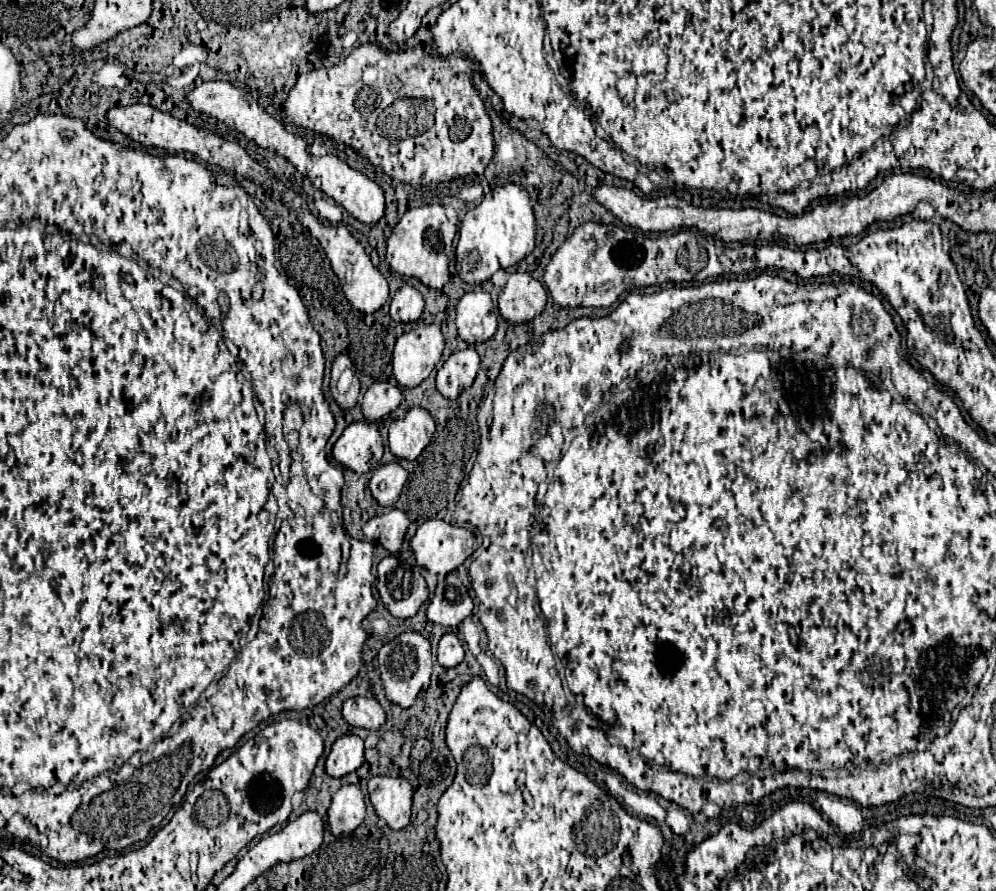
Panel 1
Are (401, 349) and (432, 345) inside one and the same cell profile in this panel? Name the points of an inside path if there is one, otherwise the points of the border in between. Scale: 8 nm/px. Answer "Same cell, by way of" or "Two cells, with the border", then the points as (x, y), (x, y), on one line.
Same cell, by way of (409, 347)

